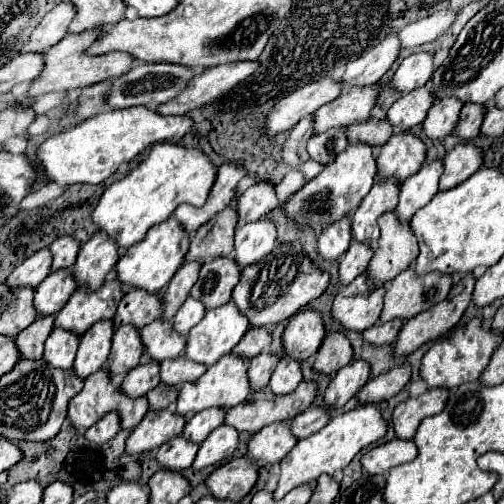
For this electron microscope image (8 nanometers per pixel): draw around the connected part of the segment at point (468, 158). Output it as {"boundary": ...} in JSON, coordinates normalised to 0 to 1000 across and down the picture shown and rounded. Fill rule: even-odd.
{"boundary":[[[907,284],[879,315],[879,347],[871,359],[871,379],[887,379],[915,367],[954,331],[954,296],[938,284]]]}

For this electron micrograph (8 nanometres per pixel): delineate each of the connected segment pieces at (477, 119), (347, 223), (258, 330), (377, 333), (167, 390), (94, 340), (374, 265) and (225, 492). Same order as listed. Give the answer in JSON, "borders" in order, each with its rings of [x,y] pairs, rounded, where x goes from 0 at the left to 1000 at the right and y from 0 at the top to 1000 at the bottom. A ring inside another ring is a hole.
{"borders":[[[[923,204],[911,228],[911,240],[899,256],[899,268],[907,268],[915,280],[938,280],[950,264],[958,224],[962,224],[962,212],[942,208],[942,204]]],[[[681,431],[677,438],[653,446],[629,478],[629,502],[637,514],[669,518],[696,482],[696,431]]],[[[498,649],[486,661],[486,673],[478,673],[478,681],[470,681],[470,688],[462,688],[462,704],[474,704],[482,712],[502,712],[510,708],[522,692],[530,692],[538,681],[538,665],[530,661],[530,653],[522,649]]],[[[780,633],[772,641],[744,641],[736,653],[728,653],[720,661],[720,673],[736,685],[748,685],[748,688],[764,688],[764,685],[776,685],[792,661],[792,653],[800,649],[800,637],[796,633]]],[[[312,764],[304,776],[296,776],[292,796],[296,796],[296,812],[300,815],[319,815],[331,812],[335,804],[343,804],[351,792],[351,772],[347,768],[331,768],[331,764]]],[[[196,637],[188,641],[157,681],[157,696],[145,720],[145,740],[157,752],[173,752],[181,740],[196,736],[216,708],[220,696],[220,669],[224,669],[224,641]]],[[[764,423],[752,435],[756,470],[728,530],[728,562],[748,573],[812,534],[827,510],[827,474],[812,446],[796,446],[784,423]]],[[[462,911],[454,919],[442,919],[431,927],[415,950],[411,950],[411,970],[423,986],[438,994],[478,994],[498,966],[510,954],[510,919],[498,919],[494,911]]]]}

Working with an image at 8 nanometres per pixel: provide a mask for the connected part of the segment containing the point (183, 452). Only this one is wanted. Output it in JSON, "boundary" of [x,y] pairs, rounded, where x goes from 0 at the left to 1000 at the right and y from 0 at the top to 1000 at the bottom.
{"boundary":[[[355,863],[312,891],[312,919],[319,923],[319,931],[335,931],[335,935],[375,931],[391,903],[391,891],[395,891],[395,883],[371,875]]]}

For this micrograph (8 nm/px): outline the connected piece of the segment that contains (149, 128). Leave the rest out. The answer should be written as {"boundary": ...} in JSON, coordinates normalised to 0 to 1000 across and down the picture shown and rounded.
{"boundary":[[[256,212],[240,220],[212,216],[181,236],[161,240],[153,252],[137,260],[121,260],[117,268],[97,272],[77,292],[73,308],[77,308],[81,327],[89,331],[97,359],[109,359],[117,367],[145,367],[145,363],[185,363],[188,367],[188,363],[208,359],[216,347],[224,347],[240,323],[252,323],[268,315],[272,308],[280,308],[292,292],[308,284],[351,284],[371,264],[379,264],[379,256],[383,256],[383,236],[375,236],[371,228],[312,228],[312,220],[304,220],[300,212]]]}

